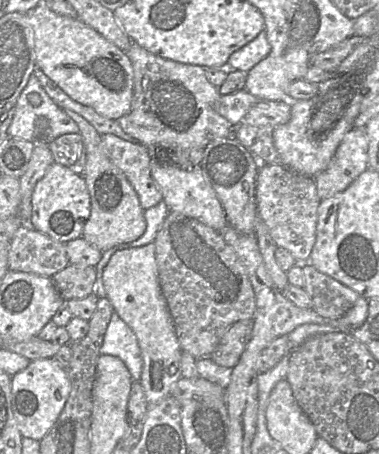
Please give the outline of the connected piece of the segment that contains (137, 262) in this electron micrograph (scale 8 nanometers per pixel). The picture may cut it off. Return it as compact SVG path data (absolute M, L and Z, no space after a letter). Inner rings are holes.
M154 242L115 252L103 269L102 280L114 311L136 335L143 361L139 381L146 401L155 405L170 395L172 385L181 378L182 350L159 283Z

